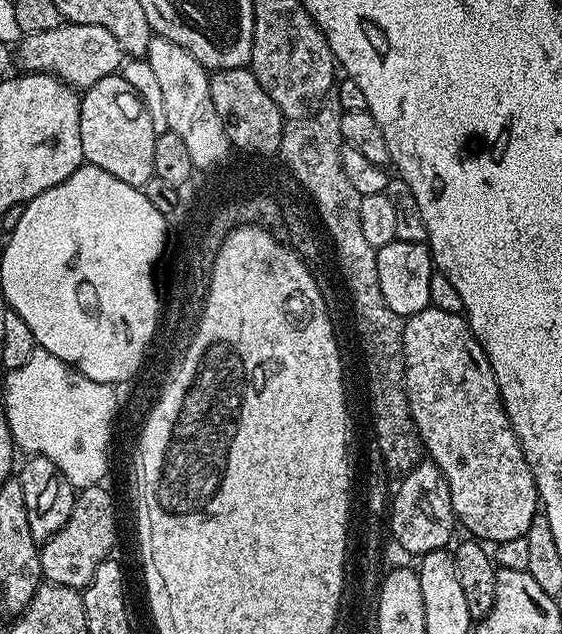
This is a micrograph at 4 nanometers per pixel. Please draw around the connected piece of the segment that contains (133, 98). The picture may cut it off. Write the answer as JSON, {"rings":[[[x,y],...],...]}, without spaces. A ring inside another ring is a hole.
{"rings":[[[122,73],[105,76],[97,80],[97,84],[82,91],[79,107],[84,163],[109,172],[109,176],[117,176],[117,180],[125,184],[140,188],[155,177],[153,148],[157,136],[153,132],[153,120],[149,120],[145,104],[137,96],[137,92],[129,88]]]}

